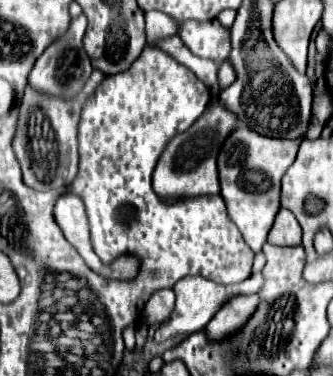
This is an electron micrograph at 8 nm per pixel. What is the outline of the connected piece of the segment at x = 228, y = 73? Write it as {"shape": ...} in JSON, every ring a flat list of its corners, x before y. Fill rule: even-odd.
{"shape":[[223,62,219,66,219,80,223,80,225,86,229,86,229,84,235,82,235,70,233,70,233,66,229,62]]}

